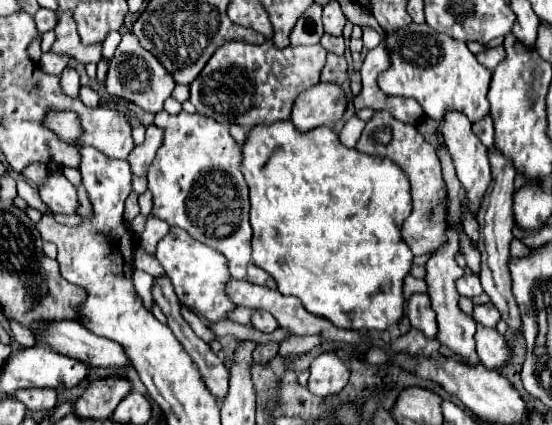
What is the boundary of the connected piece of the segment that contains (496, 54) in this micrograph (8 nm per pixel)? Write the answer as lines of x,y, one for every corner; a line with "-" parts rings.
496,46
496,48
488,48
488,50
480,52
480,54
476,54
476,58
478,58
480,64
494,70
498,66
498,62
502,62
506,58
506,52
504,52
504,46

